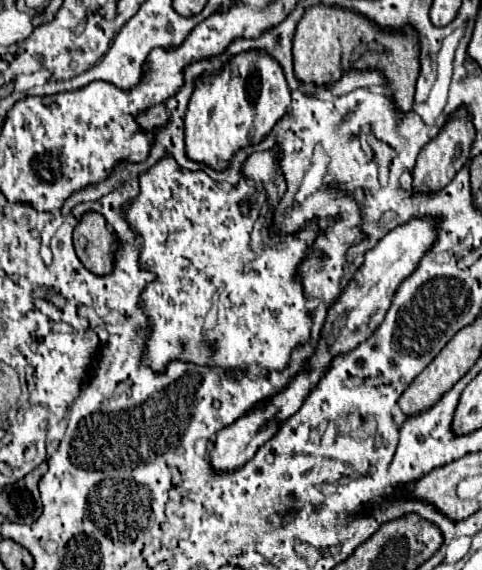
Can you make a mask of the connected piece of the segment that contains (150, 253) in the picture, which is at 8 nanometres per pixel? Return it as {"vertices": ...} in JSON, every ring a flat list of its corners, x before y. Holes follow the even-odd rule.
{"vertices":[[269,151,253,153,245,163,239,187,231,191,223,191,223,187,209,179,203,171,183,171,173,157,165,157,151,167,139,177,139,183,141,193,127,207,125,217,145,241,139,257,143,269,157,275,157,281,147,285,143,291,143,309,147,317,151,317,151,337,147,341,145,363,153,369,163,369,163,365,171,359,237,369,247,369,249,363,259,363,265,375,271,369,285,369,291,349,309,339,311,317,305,307,303,289,295,281,295,273,299,261,305,257,315,239,317,227,311,223,297,237,285,237,287,249,269,249,286,247,283,238,271,238,267,232,269,215,285,193,283,175,277,171,275,155],[211,309,215,309,217,319,211,331,205,333,205,319]]}

